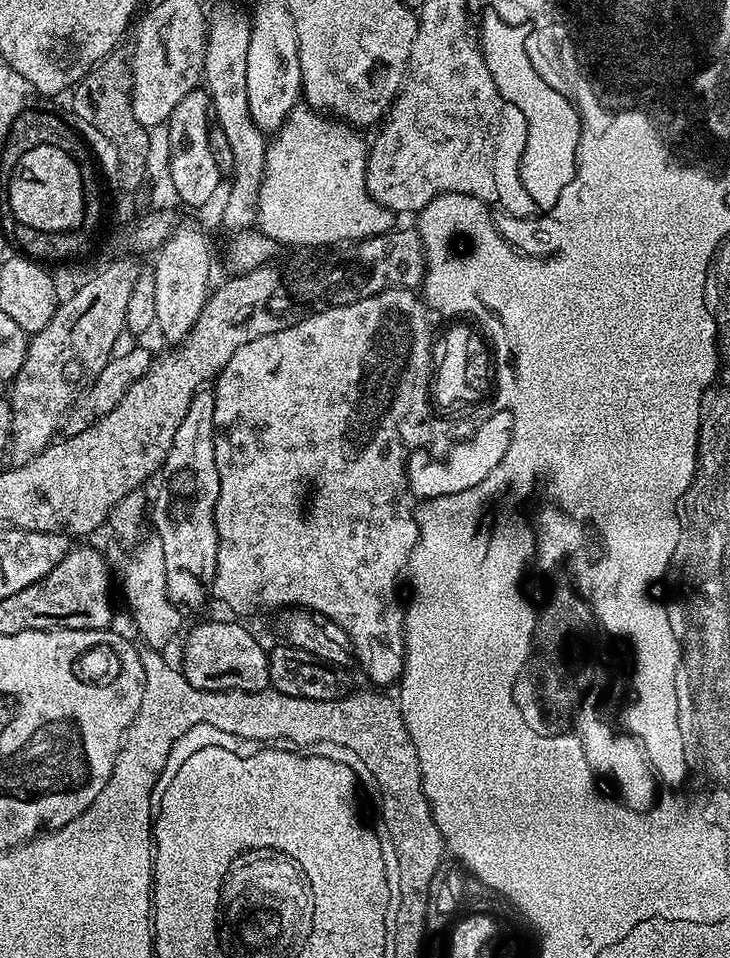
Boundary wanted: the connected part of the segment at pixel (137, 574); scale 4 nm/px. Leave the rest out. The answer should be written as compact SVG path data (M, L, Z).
M154 538L142 543L134 556L124 568L122 582L126 592L126 604L134 620L134 624L141 636L143 643L156 651L165 651L167 645L173 640L176 630L182 624L183 614L171 603L167 596L166 564L162 553L162 546Z

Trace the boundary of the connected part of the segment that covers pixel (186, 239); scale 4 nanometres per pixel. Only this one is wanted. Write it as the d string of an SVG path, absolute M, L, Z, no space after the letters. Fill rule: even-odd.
M177 226L176 229L172 232L171 238L160 247L160 249L155 253L154 259L156 259L156 265L151 265L150 271L154 276L154 285L155 285L155 305L157 307L157 316L155 327L160 330L161 334L169 340L169 345L176 346L181 342L188 339L188 333L192 331L194 322L198 322L198 314L202 314L202 306L206 306L210 295L210 283L208 284L208 279L212 276L212 248L208 245L208 236L200 228L184 228L184 226Z

